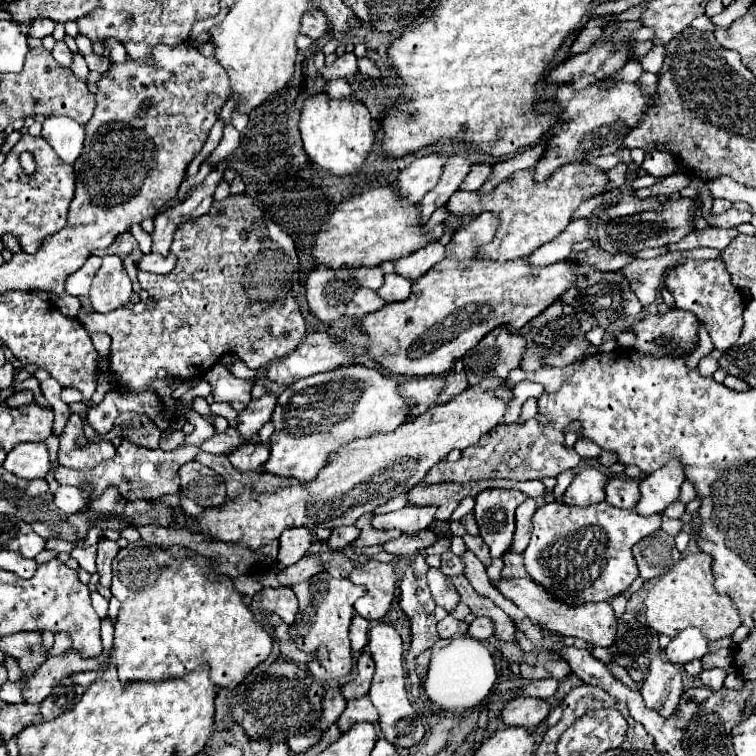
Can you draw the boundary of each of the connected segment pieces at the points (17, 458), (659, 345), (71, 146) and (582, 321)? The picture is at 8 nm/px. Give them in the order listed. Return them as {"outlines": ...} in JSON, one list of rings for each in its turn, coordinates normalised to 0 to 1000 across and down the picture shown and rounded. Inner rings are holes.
{"outlines":[[[[33,585],[9,601],[4,619],[33,635],[60,632],[65,624],[65,598],[57,585]]],[[[890,407],[880,415],[858,415],[837,426],[843,442],[837,460],[861,471],[901,471],[922,455],[922,421],[909,410]]],[[[67,153],[57,161],[54,180],[65,188],[65,193],[75,201],[83,214],[97,217],[110,198],[112,172],[107,164],[97,161],[97,156]]],[[[731,399],[710,421],[697,426],[687,437],[687,442],[692,447],[697,447],[697,458],[700,458],[700,463],[694,463],[694,474],[689,476],[689,489],[694,489],[694,492],[713,489],[713,487],[718,487],[716,476],[726,479],[726,487],[729,484],[739,484],[742,481],[739,479],[742,476],[742,463],[747,463],[758,452],[758,444],[774,444],[774,439],[779,439],[784,431],[787,431],[787,421],[782,415],[761,413],[758,405],[750,405],[750,402],[742,402],[742,399]]]]}

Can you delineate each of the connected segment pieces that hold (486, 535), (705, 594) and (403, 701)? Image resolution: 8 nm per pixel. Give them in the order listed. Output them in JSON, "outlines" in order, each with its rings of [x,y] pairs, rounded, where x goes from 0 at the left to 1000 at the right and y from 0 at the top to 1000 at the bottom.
{"outlines":[[[[668,646],[639,648],[628,659],[628,688],[649,735],[660,738],[673,728],[681,704],[681,675],[694,661],[697,653]]],[[[933,730],[909,733],[888,754],[882,754],[877,765],[869,767],[869,772],[858,780],[853,802],[856,828],[885,844],[896,841],[909,828],[922,828],[938,849],[946,849],[959,841],[967,841],[980,825],[975,802],[970,802],[970,796],[962,788],[948,786],[940,759],[940,735]]],[[[507,823],[496,825],[488,833],[488,862],[491,862],[491,870],[496,873],[496,894],[493,894],[493,902],[488,910],[488,923],[501,942],[504,968],[507,968],[509,979],[515,979],[520,987],[544,989],[560,979],[562,960],[560,960],[560,952],[546,939],[541,921],[538,921],[538,913],[536,913],[530,841],[515,825],[507,825]]]]}

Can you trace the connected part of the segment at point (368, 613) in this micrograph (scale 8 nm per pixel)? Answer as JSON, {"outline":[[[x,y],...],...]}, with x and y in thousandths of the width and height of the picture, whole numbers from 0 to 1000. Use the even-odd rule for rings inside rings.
{"outline":[[[491,741],[470,749],[462,759],[462,767],[485,778],[485,786],[470,796],[470,810],[485,820],[507,817],[522,788],[525,762],[520,757],[520,749]]]}

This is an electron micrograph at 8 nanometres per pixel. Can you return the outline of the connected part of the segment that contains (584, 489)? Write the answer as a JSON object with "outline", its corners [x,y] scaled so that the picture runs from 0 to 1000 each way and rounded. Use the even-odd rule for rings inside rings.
{"outline":[[[771,619],[761,627],[758,638],[745,653],[745,667],[753,669],[782,669],[784,664],[800,661],[803,630],[790,619]]]}

